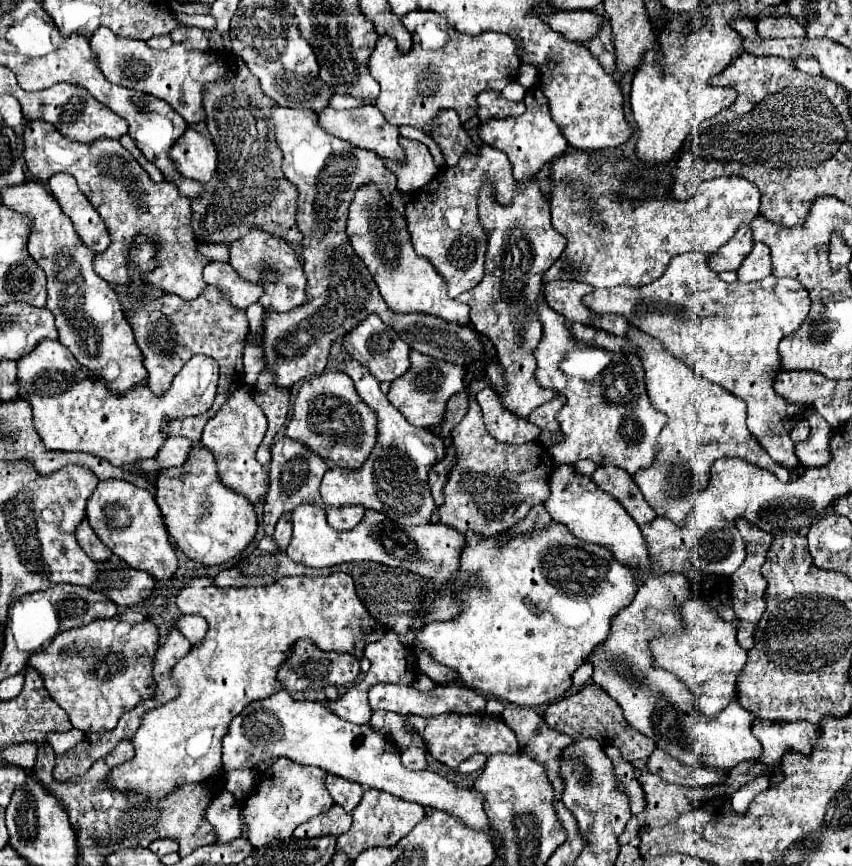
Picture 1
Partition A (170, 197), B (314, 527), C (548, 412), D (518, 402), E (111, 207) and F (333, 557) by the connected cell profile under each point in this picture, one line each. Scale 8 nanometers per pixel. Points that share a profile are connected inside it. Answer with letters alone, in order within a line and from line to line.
A E
B F
C
D

